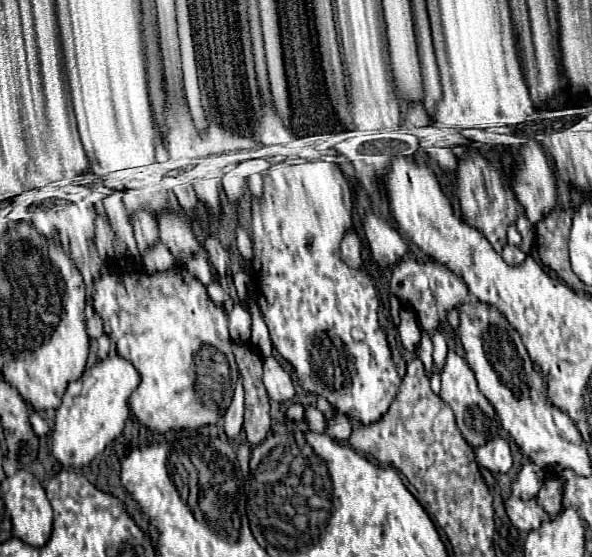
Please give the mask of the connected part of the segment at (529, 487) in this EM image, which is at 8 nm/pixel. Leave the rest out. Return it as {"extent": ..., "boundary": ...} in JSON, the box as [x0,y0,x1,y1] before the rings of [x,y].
{"extent":[511,461,544,500],"boundary":[[[528,461],[517,473],[515,481],[511,485],[511,494],[521,500],[531,500],[537,496],[544,478],[543,470]]]}

